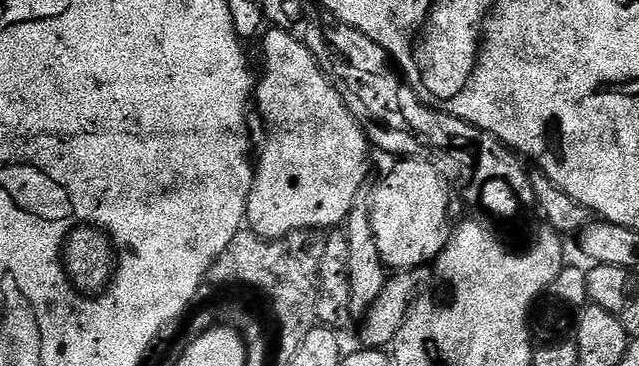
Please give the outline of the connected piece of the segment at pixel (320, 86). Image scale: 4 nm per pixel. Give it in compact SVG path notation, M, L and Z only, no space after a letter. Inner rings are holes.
M274 27L268 28L262 39L263 78L260 81L258 78L253 97L257 105L259 101L258 116L267 133L267 142L254 166L255 182L247 200L246 224L250 232L267 241L278 241L280 237L300 231L334 230L346 222L367 181L369 142L364 126L342 102L341 95L334 90L333 83L329 83L305 43Z

